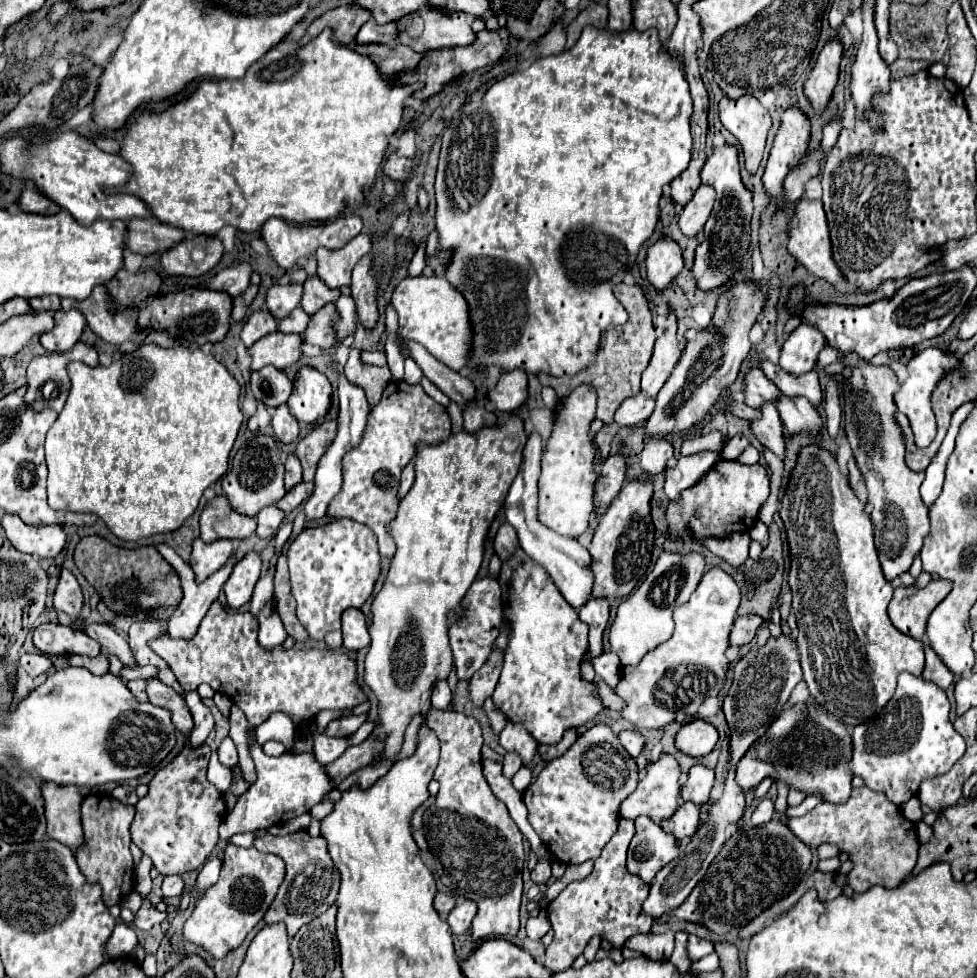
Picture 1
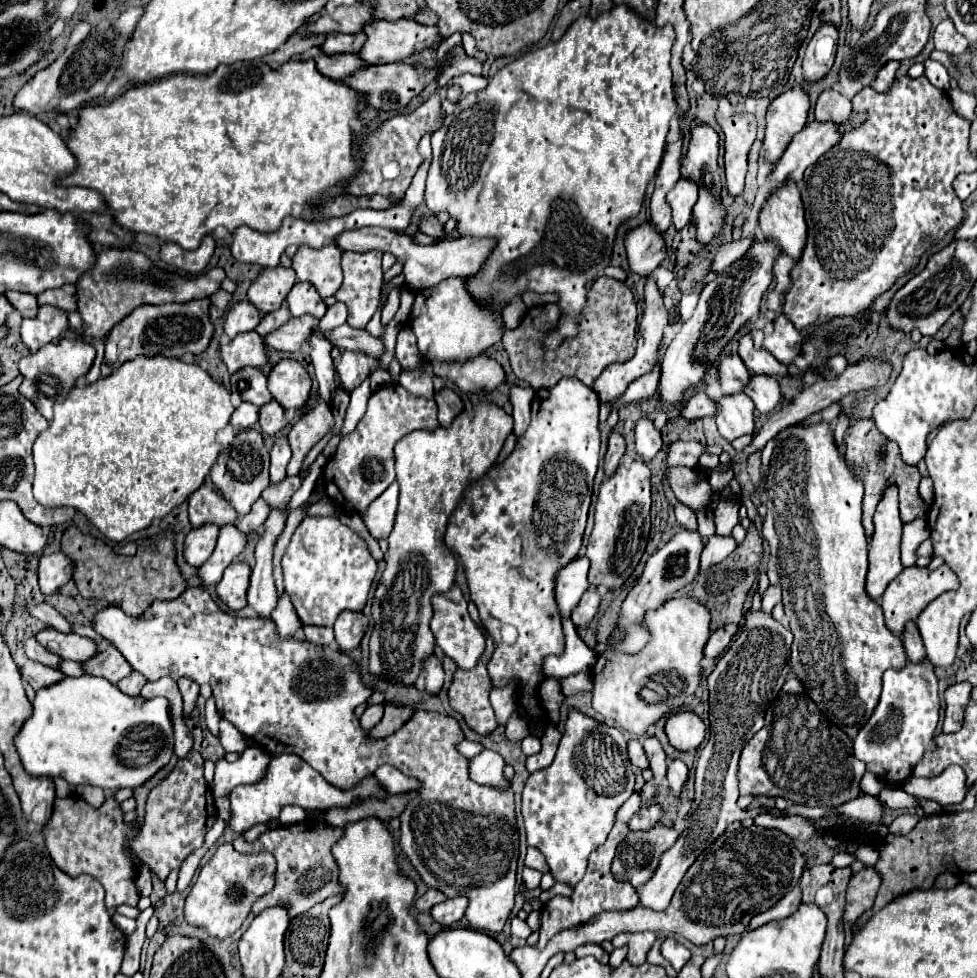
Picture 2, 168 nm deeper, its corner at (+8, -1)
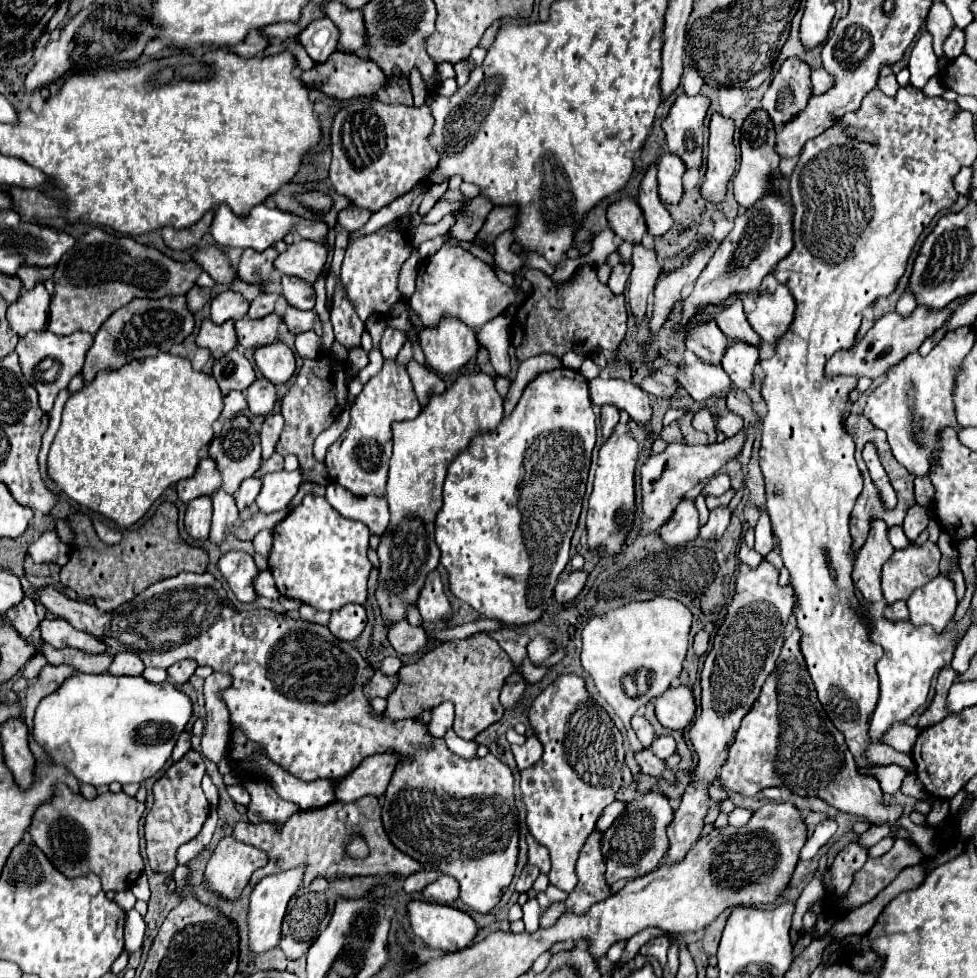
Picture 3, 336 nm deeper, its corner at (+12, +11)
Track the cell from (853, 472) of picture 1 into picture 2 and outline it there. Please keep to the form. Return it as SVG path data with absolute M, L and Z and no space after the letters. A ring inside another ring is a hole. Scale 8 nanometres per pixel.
M841 414L838 423L836 425L836 428L834 430L835 442L837 446L841 449L843 449L846 430L848 429L849 426L850 426L850 418L845 414Z

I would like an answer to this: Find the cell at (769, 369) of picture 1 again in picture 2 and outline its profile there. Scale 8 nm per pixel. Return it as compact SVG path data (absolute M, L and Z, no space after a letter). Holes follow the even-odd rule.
M750 334L738 338L738 354L750 372L760 372L768 376L786 376L786 366L780 364L768 350L764 348L756 350Z

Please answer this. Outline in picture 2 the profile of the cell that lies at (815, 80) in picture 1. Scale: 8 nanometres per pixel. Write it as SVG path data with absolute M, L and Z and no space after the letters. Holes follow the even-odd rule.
M826 22L816 30L816 34L806 46L806 54L802 60L806 82L816 82L828 74L828 70L834 64L836 42L838 42L838 28L832 22Z

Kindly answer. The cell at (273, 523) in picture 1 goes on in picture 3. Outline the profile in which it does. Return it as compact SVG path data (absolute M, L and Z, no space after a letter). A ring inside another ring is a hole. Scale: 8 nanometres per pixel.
M248 478L248 480L244 480L244 484L240 484L238 492L234 494L238 510L244 510L244 508L248 508L248 506L250 506L250 504L256 500L256 496L258 496L260 488L262 488L262 482L260 482L260 478Z

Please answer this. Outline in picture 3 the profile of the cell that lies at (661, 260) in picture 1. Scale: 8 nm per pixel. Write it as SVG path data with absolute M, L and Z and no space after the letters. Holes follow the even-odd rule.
M622 198L608 208L608 224L620 240L632 244L640 244L648 232L640 206L630 198Z

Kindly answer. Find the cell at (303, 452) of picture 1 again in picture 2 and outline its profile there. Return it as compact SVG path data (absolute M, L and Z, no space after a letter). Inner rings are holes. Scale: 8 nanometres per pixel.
M318 396L316 406L308 408L288 432L288 440L290 440L290 448L292 448L292 458L286 466L288 476L300 474L300 466L302 466L306 454L310 452L310 448L316 442L320 442L332 428L334 428L332 408Z

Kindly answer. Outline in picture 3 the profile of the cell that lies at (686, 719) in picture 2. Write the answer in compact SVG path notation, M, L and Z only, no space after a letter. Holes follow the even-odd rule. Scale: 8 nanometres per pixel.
M676 686L656 698L656 718L664 728L684 730L692 724L696 714L696 704L692 690L686 686Z

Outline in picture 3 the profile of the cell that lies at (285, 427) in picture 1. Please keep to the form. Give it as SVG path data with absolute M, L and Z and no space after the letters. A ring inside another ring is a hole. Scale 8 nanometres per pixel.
M258 376L256 382L252 384L252 388L248 386L246 400L248 400L248 408L254 416L266 418L276 404L276 388L264 376Z

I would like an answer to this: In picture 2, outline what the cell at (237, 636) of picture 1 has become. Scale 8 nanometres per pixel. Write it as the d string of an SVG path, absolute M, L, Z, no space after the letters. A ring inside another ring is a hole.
M192 586L192 588L184 590L184 592L180 594L180 598L170 600L170 602L166 602L166 604L180 604L180 618L184 618L184 614L186 614L186 618L192 620L192 626L188 628L188 630L192 632L192 648L190 648L190 650L188 650L188 648L134 650L134 628L136 628L136 630L144 630L144 632L150 634L150 628L148 628L148 626L150 626L150 612L146 612L146 614L142 614L142 616L126 616L120 608L108 606L108 608L104 608L104 610L100 610L100 612L94 614L94 618L92 618L92 628L94 628L104 640L108 640L110 644L114 644L114 646L120 650L120 654L126 658L126 662L128 662L134 670L138 670L144 678L148 678L148 680L158 680L158 678L162 678L162 674L166 674L166 676L170 676L170 678L174 678L174 680L178 680L178 678L182 678L182 676L190 676L190 678L192 678L194 682L198 682L198 684L210 684L210 686L212 686L212 692L214 692L214 698L216 698L216 708L218 708L218 712L220 712L222 718L226 718L228 722L232 722L246 738L250 738L254 744L258 744L260 748L264 748L270 756L272 756L272 754L274 754L274 756L280 756L280 754L284 754L284 752L300 756L300 758L302 758L304 762L308 762L316 772L320 772L322 778L324 778L326 782L330 782L332 786L338 786L338 788L352 788L352 786L356 786L364 776L370 776L376 768L380 768L380 764L392 764L392 766L398 768L402 774L414 776L416 780L420 780L422 786L418 788L418 796L414 796L412 800L408 800L404 812L400 814L400 850L406 854L406 858L408 858L408 860L412 862L412 866L420 872L422 880L424 880L428 886L432 886L432 888L444 892L446 896L460 896L460 894L462 894L462 896L466 896L466 898L470 900L470 906L466 908L466 920L468 920L468 924L470 924L474 930L494 932L494 934L502 932L504 922L508 920L508 914L510 914L508 910L514 908L514 894L516 894L514 886L516 886L516 862L518 862L518 830L516 830L516 812L514 812L514 790L512 790L512 788L496 788L496 786L480 786L480 784L476 784L476 782L472 782L472 780L468 778L468 758L464 758L464 756L456 750L456 744L464 738L464 734L462 734L460 724L458 724L454 718L444 716L444 714L438 714L438 712L420 710L420 712L416 712L416 716L414 716L408 724L404 724L404 726L402 726L398 732L394 732L392 736L374 740L374 738L368 736L368 732L360 726L360 720L354 716L354 708L356 708L358 704L366 702L368 696L374 692L374 688L368 688L368 686L362 682L362 676L360 676L360 672L358 672L358 664L356 664L350 656L346 656L344 652L340 652L340 650L336 650L336 648L332 648L332 646L318 646L318 644L312 644L312 642L308 642L308 640L294 640L294 638L284 638L284 640L282 640L282 638L278 636L276 624L274 624L272 620L264 620L264 618L262 618L262 620L260 620L260 618L240 618L240 616L226 614L226 612L222 612L222 610L218 608L218 604L210 598L210 594L208 594L208 590L206 590L204 586Z

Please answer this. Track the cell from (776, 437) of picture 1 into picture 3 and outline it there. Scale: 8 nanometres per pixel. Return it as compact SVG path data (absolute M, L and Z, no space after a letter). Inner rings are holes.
M696 362L694 366L686 364L676 380L700 404L720 398L722 394L728 394L732 390L732 382L720 366L708 366L702 362Z

